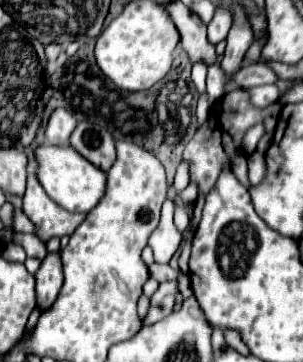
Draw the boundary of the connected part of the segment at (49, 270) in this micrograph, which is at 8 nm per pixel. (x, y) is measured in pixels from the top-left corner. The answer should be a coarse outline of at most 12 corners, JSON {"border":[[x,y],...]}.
{"border":[[48,252],[36,272],[42,310],[52,306],[64,272],[60,252]]}

